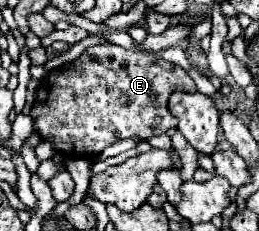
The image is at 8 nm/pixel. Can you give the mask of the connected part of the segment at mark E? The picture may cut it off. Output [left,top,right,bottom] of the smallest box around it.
[31,44,197,158]

